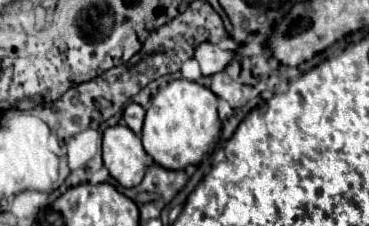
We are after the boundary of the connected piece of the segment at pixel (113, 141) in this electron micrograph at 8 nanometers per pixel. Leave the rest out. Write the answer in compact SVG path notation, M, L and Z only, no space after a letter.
M115 125L103 131L103 163L121 187L135 187L141 183L151 159L141 139L127 125Z

